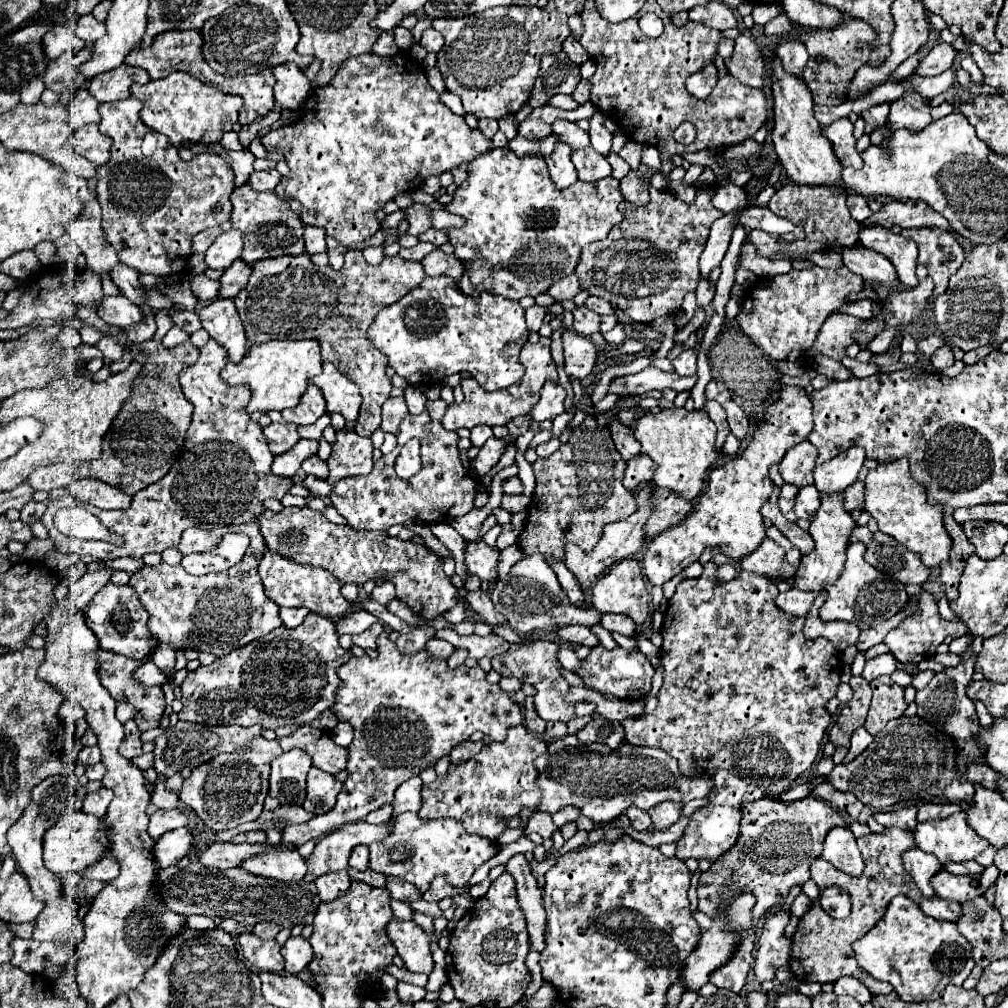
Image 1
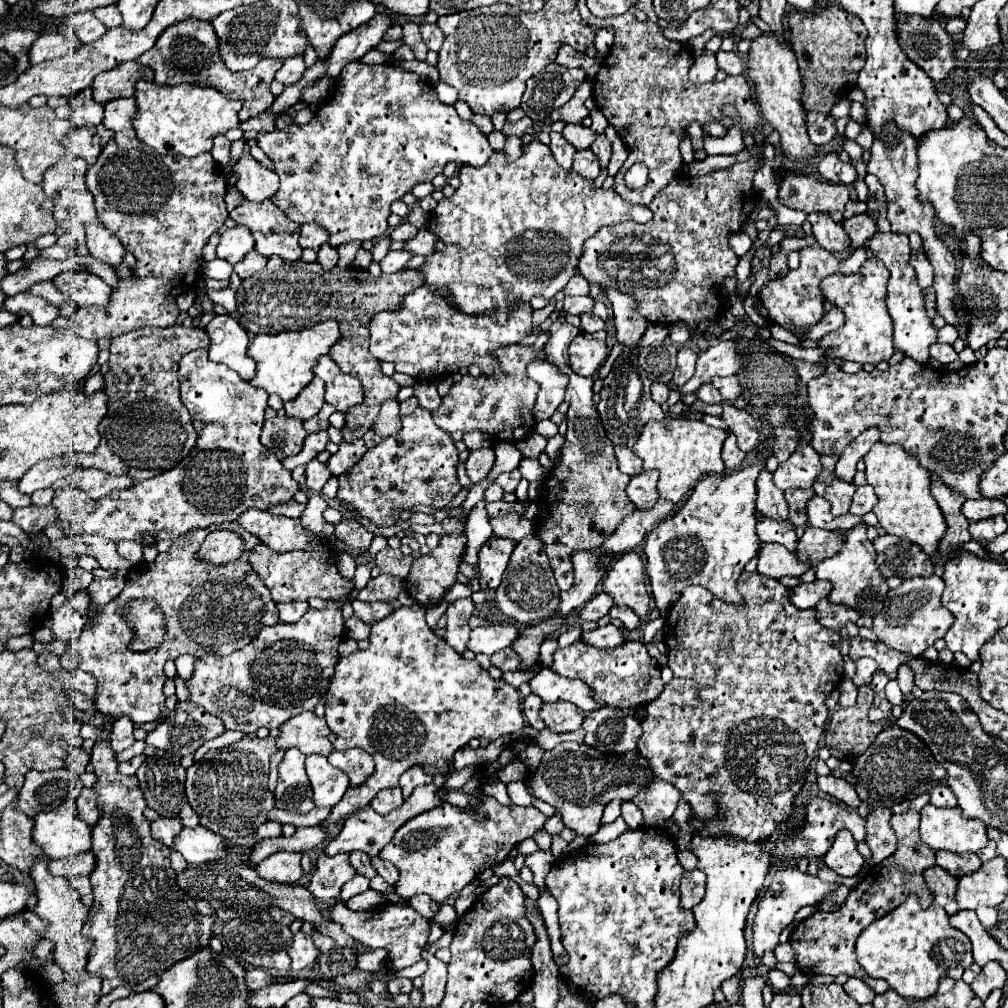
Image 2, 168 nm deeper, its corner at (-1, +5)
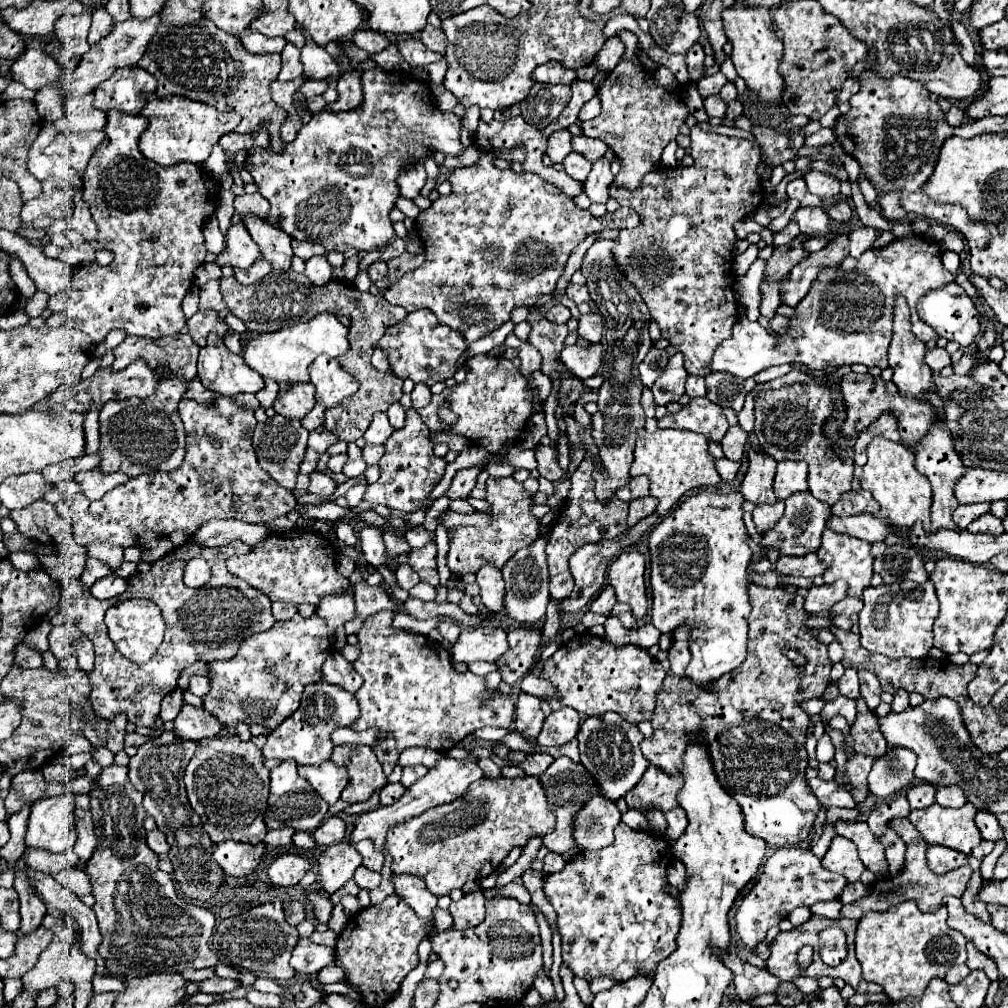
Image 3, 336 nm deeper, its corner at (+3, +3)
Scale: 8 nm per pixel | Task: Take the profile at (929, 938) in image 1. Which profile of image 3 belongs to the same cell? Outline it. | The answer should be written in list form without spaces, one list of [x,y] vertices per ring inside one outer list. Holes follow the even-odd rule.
[[[913,901],[899,903],[885,913],[863,915],[855,937],[855,949],[863,967],[863,977],[879,983],[891,1001],[899,1001],[909,995],[921,997],[933,977],[943,979],[953,965],[967,961],[967,939],[959,931],[949,929],[945,921],[945,907],[933,913],[923,913]]]

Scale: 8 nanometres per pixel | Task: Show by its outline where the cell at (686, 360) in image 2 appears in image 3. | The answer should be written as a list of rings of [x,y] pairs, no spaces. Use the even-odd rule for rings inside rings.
[[[675,353],[669,359],[669,363],[667,363],[665,371],[661,373],[661,377],[651,387],[657,405],[667,405],[669,401],[677,401],[685,393],[687,371],[683,367],[683,361],[685,361],[683,355],[681,353]]]

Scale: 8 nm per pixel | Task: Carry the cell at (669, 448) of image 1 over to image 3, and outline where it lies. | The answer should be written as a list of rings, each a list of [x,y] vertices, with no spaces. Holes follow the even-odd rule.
[[[641,429],[641,435],[637,435],[635,445],[635,459],[631,465],[631,475],[647,475],[651,481],[651,495],[657,497],[657,513],[667,515],[669,509],[689,491],[703,485],[717,485],[721,481],[715,459],[709,453],[707,437],[693,433],[693,431],[681,431],[681,429],[657,429],[655,433],[647,433]]]

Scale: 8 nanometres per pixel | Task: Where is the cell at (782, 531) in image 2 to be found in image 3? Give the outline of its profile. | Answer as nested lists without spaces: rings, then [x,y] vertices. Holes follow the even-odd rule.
[[[777,501],[775,505],[761,505],[761,507],[755,507],[755,511],[753,511],[753,521],[755,521],[757,531],[759,531],[759,533],[761,533],[761,531],[765,533],[765,531],[773,529],[775,523],[781,519],[783,509],[785,509],[783,501]]]

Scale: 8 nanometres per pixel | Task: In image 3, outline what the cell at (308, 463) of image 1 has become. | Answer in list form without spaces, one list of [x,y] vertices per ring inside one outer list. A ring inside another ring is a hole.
[[[313,471],[311,475],[311,485],[309,485],[309,493],[315,493],[315,495],[321,495],[321,497],[329,497],[333,491],[335,491],[335,481],[319,471]]]

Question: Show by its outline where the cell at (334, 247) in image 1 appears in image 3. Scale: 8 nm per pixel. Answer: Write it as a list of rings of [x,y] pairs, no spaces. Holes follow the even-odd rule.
[[[317,255],[317,257],[309,259],[305,265],[307,265],[305,275],[313,281],[313,285],[325,285],[325,283],[329,283],[333,267],[329,265],[329,261],[327,261],[325,255]]]

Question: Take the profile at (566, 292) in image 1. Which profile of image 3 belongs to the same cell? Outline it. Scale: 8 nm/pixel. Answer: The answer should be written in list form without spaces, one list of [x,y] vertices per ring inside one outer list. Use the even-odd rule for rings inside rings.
[[[571,283],[571,285],[567,287],[565,295],[567,295],[571,301],[575,301],[577,305],[579,305],[579,303],[589,303],[589,301],[591,301],[589,291],[587,291],[585,285],[573,285],[573,283]]]

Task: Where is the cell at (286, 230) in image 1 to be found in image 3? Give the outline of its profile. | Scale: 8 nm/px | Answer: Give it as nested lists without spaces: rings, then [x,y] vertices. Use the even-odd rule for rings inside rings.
[[[245,215],[243,223],[253,241],[259,245],[263,257],[271,263],[271,267],[277,271],[287,271],[293,259],[291,237],[257,215]]]

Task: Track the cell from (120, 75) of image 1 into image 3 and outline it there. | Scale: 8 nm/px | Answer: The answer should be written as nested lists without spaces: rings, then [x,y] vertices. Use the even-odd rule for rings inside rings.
[[[121,67],[107,81],[99,83],[93,91],[93,107],[101,111],[117,109],[121,113],[137,115],[145,101],[139,97],[143,91],[155,91],[155,77],[145,69]]]

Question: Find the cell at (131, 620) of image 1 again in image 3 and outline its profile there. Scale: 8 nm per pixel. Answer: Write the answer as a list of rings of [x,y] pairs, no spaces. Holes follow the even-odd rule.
[[[105,575],[99,581],[95,581],[95,585],[91,587],[91,595],[93,597],[113,597],[113,595],[121,595],[127,587],[127,581],[117,577],[117,575]]]

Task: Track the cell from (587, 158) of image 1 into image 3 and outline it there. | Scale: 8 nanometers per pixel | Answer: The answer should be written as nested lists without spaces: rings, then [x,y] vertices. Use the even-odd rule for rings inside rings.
[[[573,151],[573,153],[569,153],[569,155],[565,157],[563,167],[565,167],[565,171],[567,171],[573,179],[577,179],[577,181],[583,183],[583,181],[587,179],[589,171],[591,171],[591,161]]]

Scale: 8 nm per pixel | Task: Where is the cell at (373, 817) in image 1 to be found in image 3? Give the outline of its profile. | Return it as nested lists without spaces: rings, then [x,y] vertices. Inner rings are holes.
[[[387,783],[383,789],[381,789],[381,799],[379,799],[379,805],[387,807],[387,805],[393,805],[395,801],[401,799],[401,795],[405,793],[405,787],[401,787],[401,783]]]

